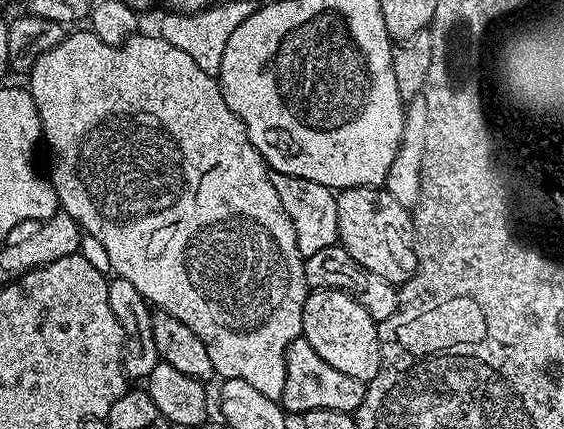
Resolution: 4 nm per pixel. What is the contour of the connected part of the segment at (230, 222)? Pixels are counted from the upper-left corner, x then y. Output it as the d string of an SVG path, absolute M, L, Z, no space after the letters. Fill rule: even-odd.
M84 30L74 35L73 32L66 34L64 41L55 45L55 49L43 53L43 57L36 59L27 72L27 89L35 101L41 122L41 138L44 146L49 146L47 178L55 189L60 210L72 217L85 235L95 237L95 241L103 245L109 271L116 278L131 281L146 303L156 310L171 313L171 317L179 317L179 321L183 321L183 325L187 325L187 329L191 329L191 333L207 345L207 357L211 357L213 370L218 376L221 374L222 380L248 381L254 389L259 389L259 393L280 400L283 381L287 377L285 354L296 339L302 338L303 305L311 288L305 280L305 259L299 253L299 245L295 245L291 217L287 217L283 201L279 201L279 193L275 193L275 185L271 185L270 168L255 145L251 145L243 121L231 113L220 82L214 76L203 73L203 69L199 69L199 65L195 65L183 49L175 49L175 45L157 33L134 33L116 47L107 45L92 30Z

